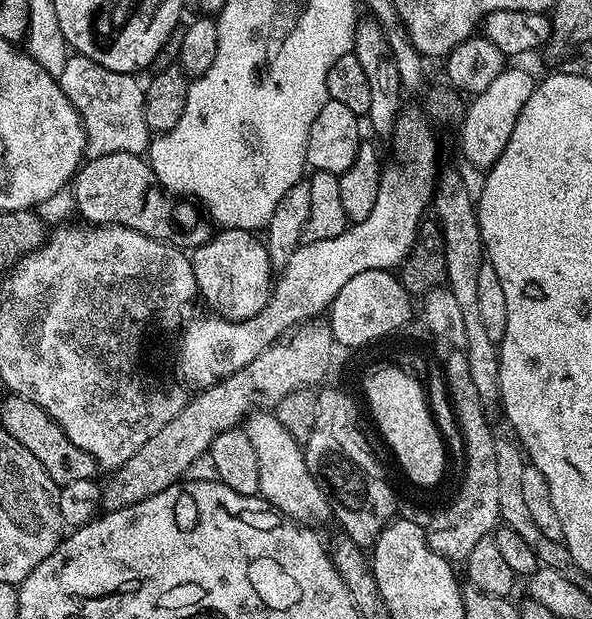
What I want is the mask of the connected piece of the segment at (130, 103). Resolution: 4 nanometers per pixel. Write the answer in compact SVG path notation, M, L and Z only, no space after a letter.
M72 53L65 64L65 72L57 80L61 92L77 108L87 133L87 158L109 156L109 152L129 152L140 156L148 153L153 137L145 124L143 107L144 87L134 74L109 72L83 54Z

